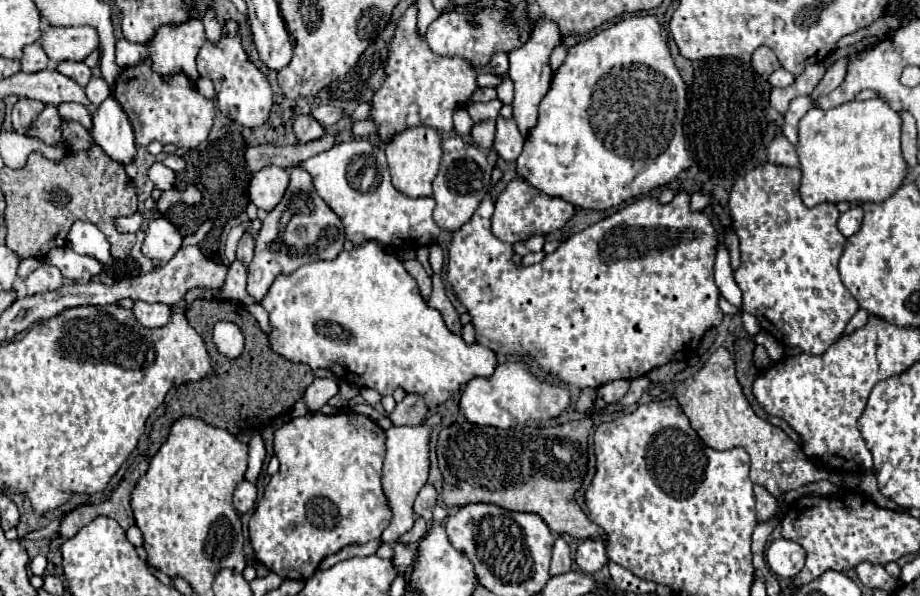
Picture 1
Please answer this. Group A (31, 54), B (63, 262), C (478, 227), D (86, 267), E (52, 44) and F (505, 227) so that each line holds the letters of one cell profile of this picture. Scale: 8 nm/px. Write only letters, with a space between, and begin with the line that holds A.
A
B D
C
E
F

